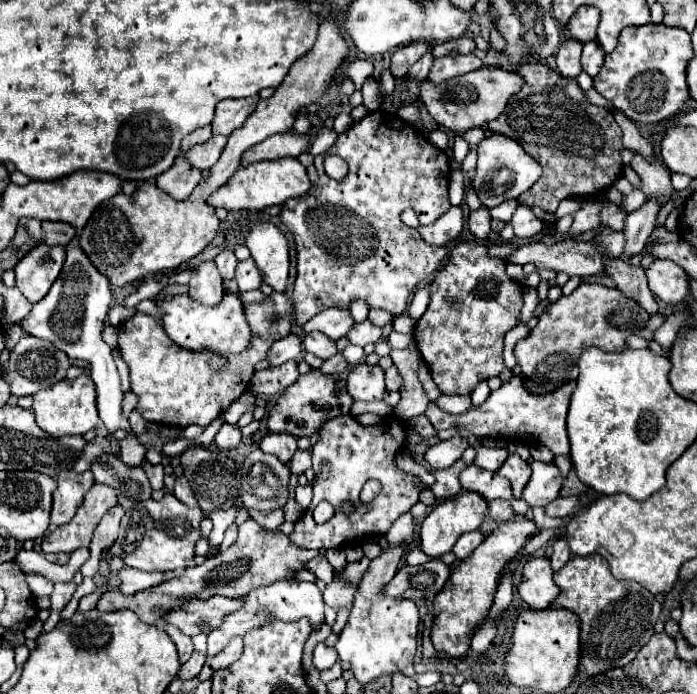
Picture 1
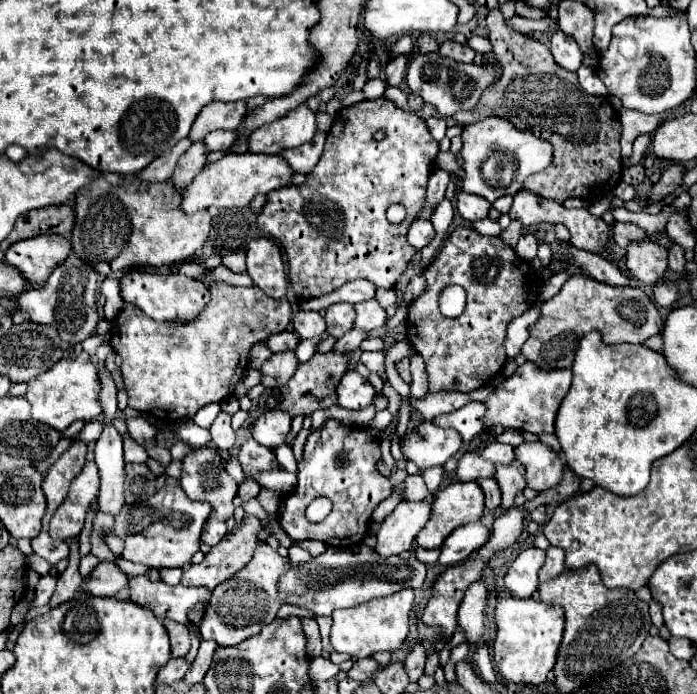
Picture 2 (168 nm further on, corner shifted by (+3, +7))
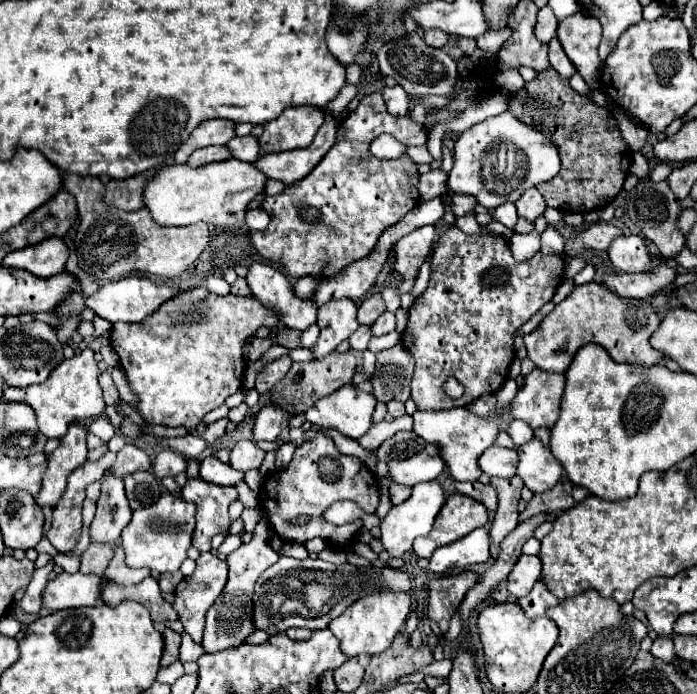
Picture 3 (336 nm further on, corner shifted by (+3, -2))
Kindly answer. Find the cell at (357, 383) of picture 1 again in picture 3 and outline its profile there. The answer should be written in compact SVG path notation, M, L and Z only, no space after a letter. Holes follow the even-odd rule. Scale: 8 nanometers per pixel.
M347 385L319 399L307 413L307 421L325 429L337 429L345 437L359 439L371 427L371 415L377 405L371 393Z

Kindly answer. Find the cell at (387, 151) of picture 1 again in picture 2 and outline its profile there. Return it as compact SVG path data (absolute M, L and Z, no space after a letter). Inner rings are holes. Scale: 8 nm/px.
M387 98L363 100L355 106L343 108L335 116L335 124L327 134L323 156L315 170L307 176L307 182L267 194L267 202L257 218L259 228L283 244L289 264L289 282L297 298L309 300L325 296L357 278L365 278L377 288L395 290L399 276L417 254L417 250L407 242L407 226L411 226L425 206L427 180L433 172L437 152L439 144L429 134L425 120L413 112L397 108ZM379 130L385 132L385 138L377 142L373 134ZM391 204L405 206L407 218L401 224L387 222L385 210Z

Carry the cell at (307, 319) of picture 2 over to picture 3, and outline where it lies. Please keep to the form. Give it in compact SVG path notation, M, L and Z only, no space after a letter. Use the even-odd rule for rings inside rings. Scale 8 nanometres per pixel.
M253 263L247 273L247 283L253 297L267 309L279 315L279 321L291 329L305 331L317 321L317 305L311 299L295 295L287 277L263 263Z

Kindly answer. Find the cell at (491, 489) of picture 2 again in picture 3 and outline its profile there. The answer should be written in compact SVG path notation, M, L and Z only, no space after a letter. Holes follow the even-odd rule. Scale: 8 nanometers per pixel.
M479 481L475 483L455 483L455 489L463 495L469 495L483 503L489 513L495 513L497 509L497 491L491 485L481 485Z

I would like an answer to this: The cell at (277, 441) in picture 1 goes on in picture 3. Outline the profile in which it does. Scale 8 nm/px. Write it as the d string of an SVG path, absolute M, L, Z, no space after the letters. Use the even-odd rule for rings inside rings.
M265 405L257 417L255 417L255 427L253 427L253 439L255 441L275 441L283 429L289 427L289 415L279 409Z

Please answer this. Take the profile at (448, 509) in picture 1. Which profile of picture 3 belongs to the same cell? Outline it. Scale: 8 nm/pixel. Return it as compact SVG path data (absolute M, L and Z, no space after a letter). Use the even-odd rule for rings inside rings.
M453 493L441 507L441 511L435 519L435 525L431 529L431 535L415 539L413 551L417 553L417 557L429 559L437 547L449 545L449 543L465 537L473 529L483 527L487 523L487 519L489 519L489 513L483 507L483 503L479 503L467 495Z

